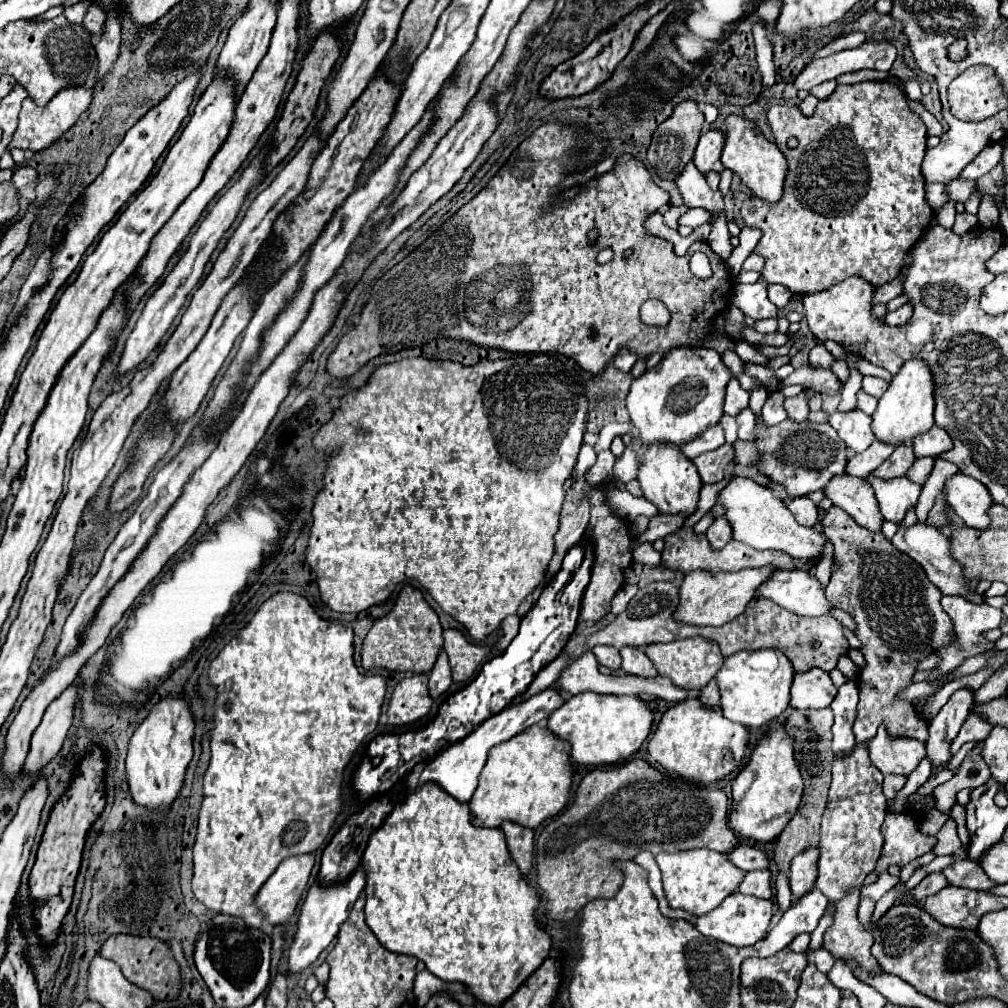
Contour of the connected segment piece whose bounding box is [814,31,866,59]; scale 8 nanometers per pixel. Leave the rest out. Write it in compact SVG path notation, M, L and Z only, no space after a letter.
M862 31L850 33L850 35L846 35L846 37L838 37L838 39L834 39L832 43L828 43L826 47L822 47L822 49L814 55L814 59L818 59L818 57L828 57L828 55L834 55L834 53L844 51L844 49L856 49L856 47L860 47L864 41L866 41L866 37L864 37Z

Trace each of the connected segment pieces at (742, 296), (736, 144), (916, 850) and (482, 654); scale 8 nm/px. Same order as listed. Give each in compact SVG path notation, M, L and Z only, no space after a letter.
M754 283L754 285L738 285L738 289L732 295L732 303L748 317L752 319L766 319L776 317L776 305L768 299L766 283Z
M736 113L726 117L724 133L726 133L726 141L722 149L724 167L740 175L740 179L754 191L754 195L768 199L770 203L778 201L782 197L782 183L786 177L786 159L782 151L774 143L766 141L766 137L760 133L754 121Z
M904 811L904 813L898 813L898 815L896 815L896 813L886 815L886 819L884 819L884 823L882 823L884 847L882 847L882 855L880 855L880 859L878 859L878 863L876 863L875 870L876 873L878 873L878 879L876 879L876 883L872 883L872 885L868 885L868 887L864 887L864 889L860 891L860 897L862 897L862 899L868 897L868 899L872 899L872 901L878 901L880 895L888 893L888 891L896 885L897 882L889 882L890 875L888 875L886 869L888 869L890 865L904 867L906 863L912 863L914 859L918 859L918 857L922 857L922 855L926 855L926 853L930 853L930 851L934 849L936 837L934 837L934 835L924 835L924 833L918 829L920 819L922 819L922 815L918 815L918 813L914 813L914 811Z
M458 629L444 631L444 651L448 653L452 665L452 679L456 683L470 681L476 669L490 657L488 645L470 643Z

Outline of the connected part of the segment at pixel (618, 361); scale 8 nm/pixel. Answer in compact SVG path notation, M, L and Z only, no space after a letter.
M620 351L616 357L614 357L614 367L618 367L622 373L630 373L630 369L632 369L632 365L636 363L636 359L638 357L634 357L632 355L632 351Z

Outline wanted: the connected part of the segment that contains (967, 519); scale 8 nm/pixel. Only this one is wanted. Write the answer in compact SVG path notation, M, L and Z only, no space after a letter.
M956 473L946 481L944 489L948 505L966 525L974 529L988 527L990 521L986 511L992 505L992 497L988 495L988 489L980 481L964 473Z

